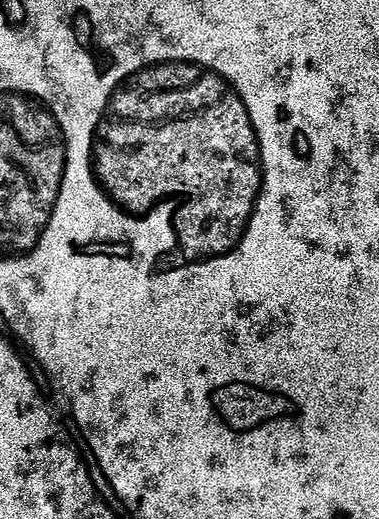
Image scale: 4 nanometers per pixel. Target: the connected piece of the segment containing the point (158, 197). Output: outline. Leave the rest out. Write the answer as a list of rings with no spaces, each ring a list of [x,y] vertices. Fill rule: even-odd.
[[[141,58],[137,70],[129,70],[113,82],[113,90],[105,94],[105,106],[89,130],[89,178],[117,214],[125,214],[133,222],[153,218],[153,214],[169,218],[169,250],[157,254],[161,258],[157,270],[161,270],[161,278],[169,278],[177,270],[209,266],[209,262],[233,258],[241,250],[241,242],[257,218],[261,194],[265,194],[265,146],[261,146],[253,110],[233,78],[225,78],[221,70],[193,62],[193,58]]]

